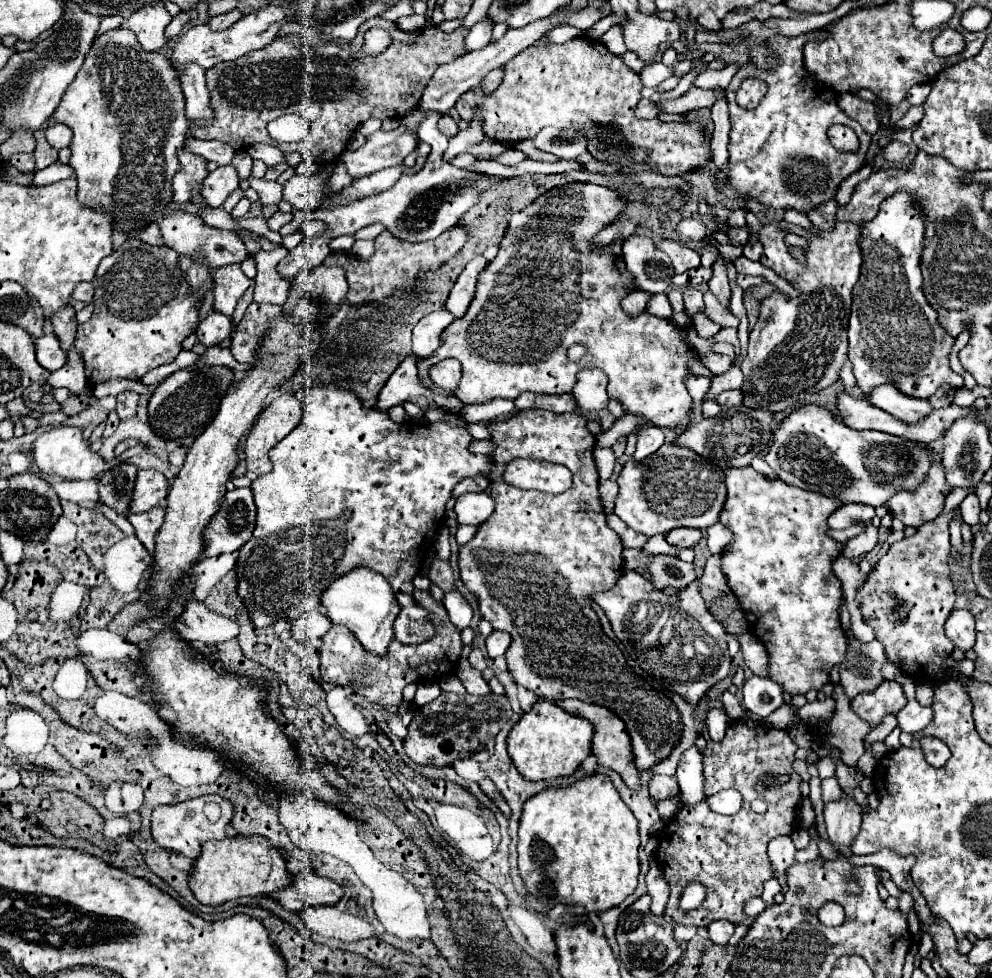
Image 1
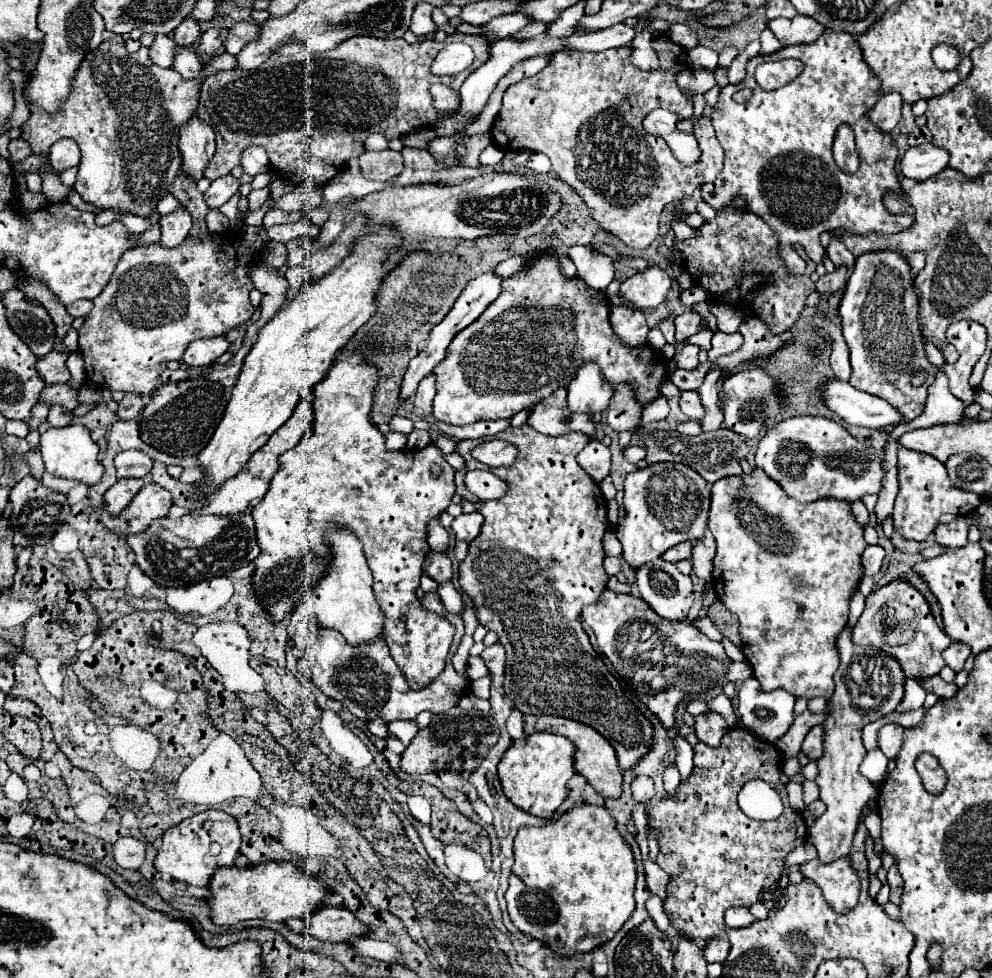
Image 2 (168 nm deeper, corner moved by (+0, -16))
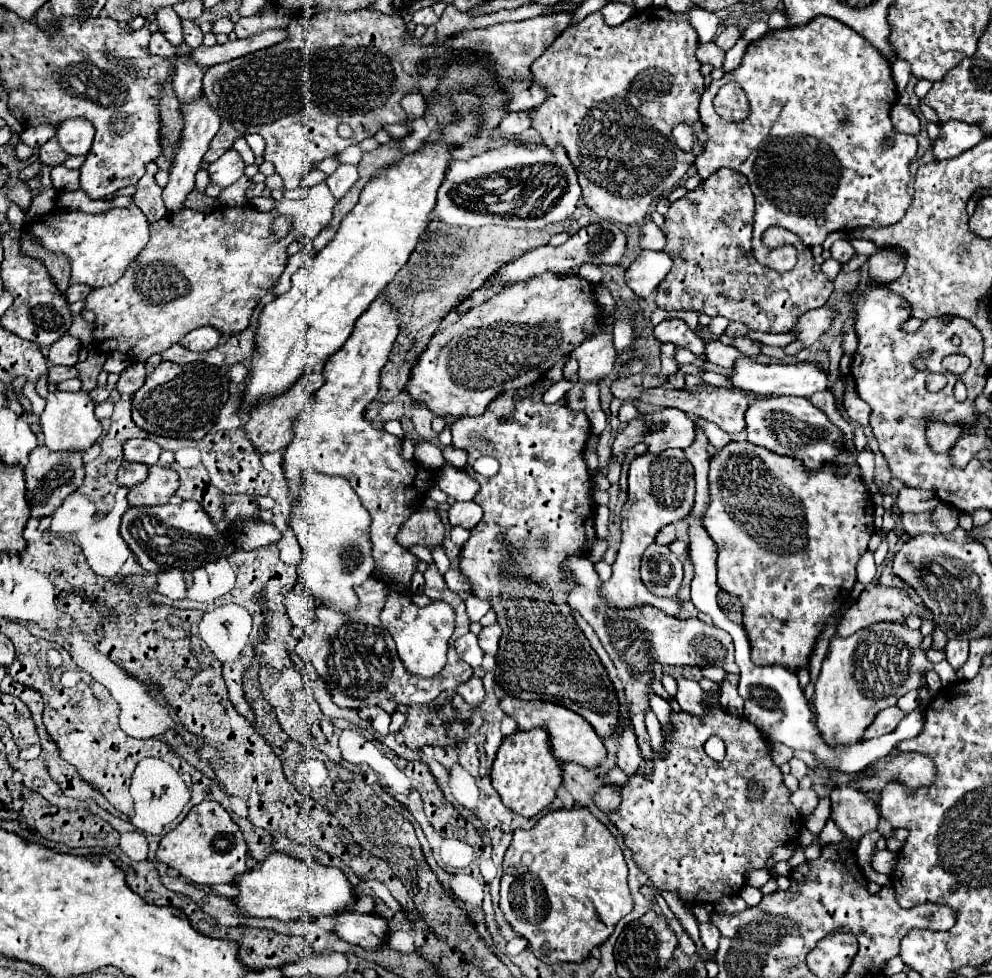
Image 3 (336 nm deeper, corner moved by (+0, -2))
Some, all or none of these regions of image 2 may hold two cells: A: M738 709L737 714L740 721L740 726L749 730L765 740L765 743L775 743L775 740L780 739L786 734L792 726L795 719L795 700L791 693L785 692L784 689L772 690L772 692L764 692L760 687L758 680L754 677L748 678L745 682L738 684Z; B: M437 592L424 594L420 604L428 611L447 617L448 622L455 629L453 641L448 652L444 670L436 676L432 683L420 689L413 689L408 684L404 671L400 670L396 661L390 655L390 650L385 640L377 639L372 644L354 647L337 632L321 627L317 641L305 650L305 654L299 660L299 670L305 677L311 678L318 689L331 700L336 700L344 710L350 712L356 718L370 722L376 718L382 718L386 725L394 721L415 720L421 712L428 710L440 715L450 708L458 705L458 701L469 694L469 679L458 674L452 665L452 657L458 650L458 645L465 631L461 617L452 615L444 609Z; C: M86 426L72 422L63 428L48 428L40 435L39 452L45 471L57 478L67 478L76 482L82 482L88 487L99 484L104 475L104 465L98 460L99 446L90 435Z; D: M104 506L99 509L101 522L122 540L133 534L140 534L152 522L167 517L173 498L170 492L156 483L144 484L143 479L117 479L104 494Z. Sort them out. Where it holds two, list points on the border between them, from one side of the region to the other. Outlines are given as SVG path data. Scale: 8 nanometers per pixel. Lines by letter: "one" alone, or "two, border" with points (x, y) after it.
A: one
B: one
C: one
D: two, border (144, 484), (117, 514), (109, 513), (104, 506)

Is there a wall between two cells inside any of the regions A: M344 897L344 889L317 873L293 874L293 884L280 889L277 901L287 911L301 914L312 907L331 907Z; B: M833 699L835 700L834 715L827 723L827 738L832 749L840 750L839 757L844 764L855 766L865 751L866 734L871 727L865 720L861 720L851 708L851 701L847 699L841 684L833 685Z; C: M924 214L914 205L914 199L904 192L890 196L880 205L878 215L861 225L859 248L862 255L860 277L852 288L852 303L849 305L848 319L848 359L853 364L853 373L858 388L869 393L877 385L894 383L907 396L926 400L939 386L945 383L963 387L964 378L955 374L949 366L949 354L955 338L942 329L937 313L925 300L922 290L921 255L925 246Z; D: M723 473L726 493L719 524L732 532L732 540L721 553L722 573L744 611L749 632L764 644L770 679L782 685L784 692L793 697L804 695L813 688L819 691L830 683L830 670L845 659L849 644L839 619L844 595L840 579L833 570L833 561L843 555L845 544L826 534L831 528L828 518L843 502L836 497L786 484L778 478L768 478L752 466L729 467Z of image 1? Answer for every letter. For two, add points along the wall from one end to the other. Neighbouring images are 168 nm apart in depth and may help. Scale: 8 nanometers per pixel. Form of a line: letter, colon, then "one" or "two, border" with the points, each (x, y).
A: one
B: one
C: one
D: one

